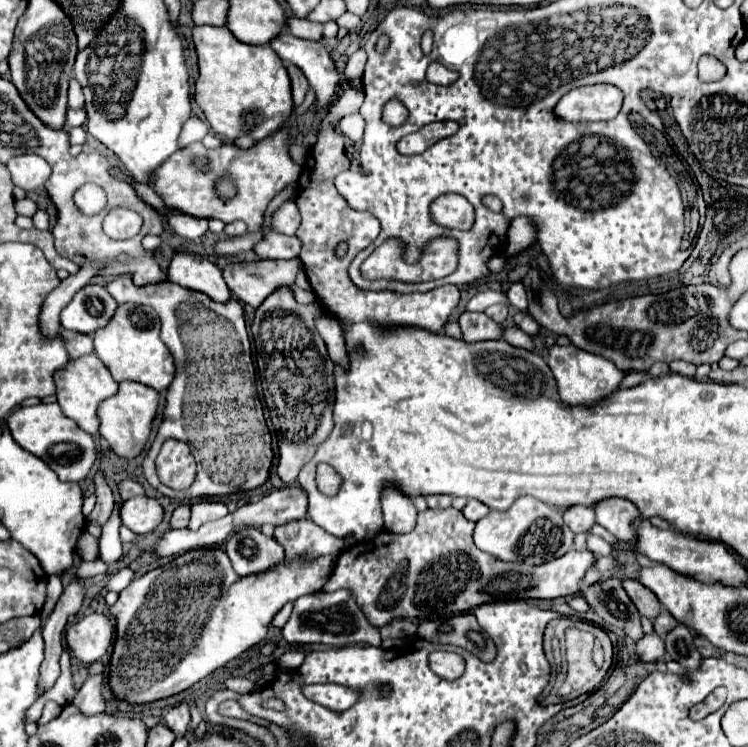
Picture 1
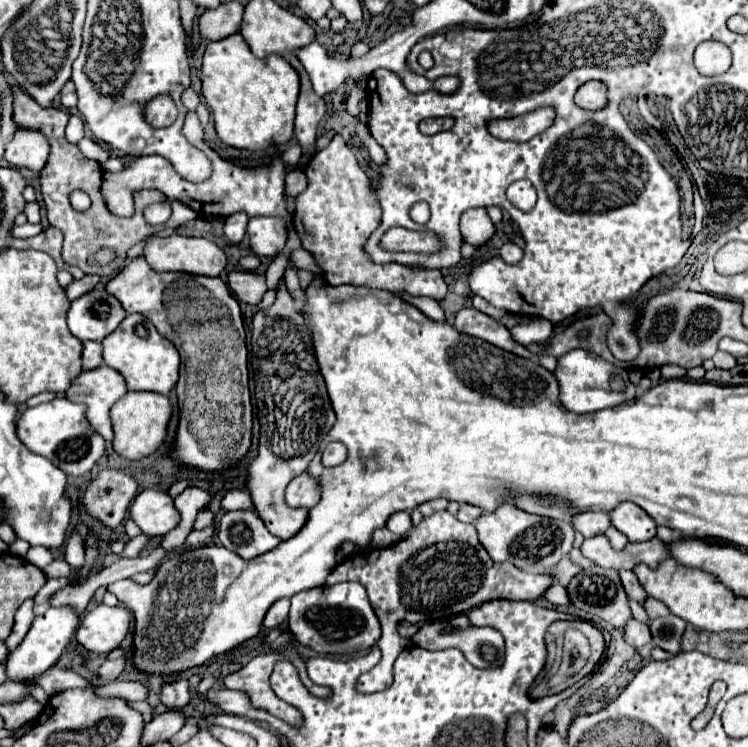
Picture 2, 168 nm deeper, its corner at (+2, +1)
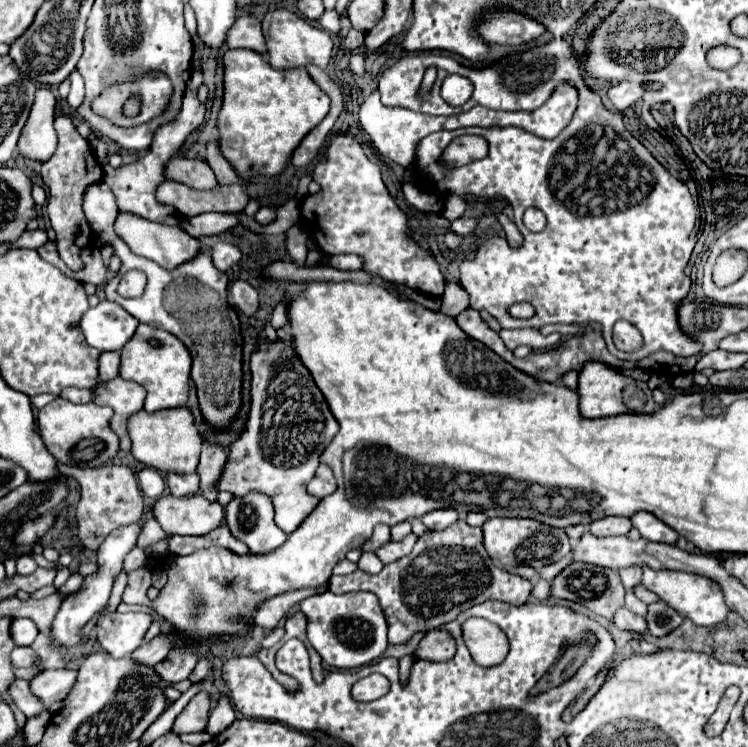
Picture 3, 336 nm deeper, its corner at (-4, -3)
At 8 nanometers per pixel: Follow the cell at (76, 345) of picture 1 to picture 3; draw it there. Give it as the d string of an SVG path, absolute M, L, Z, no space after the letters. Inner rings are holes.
M102 352L100 360L98 360L98 372L100 372L100 380L112 380L114 376L118 376L118 366L120 366L120 352Z

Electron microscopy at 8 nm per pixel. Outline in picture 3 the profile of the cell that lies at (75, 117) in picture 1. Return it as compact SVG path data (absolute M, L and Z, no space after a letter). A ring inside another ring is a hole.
M78 70L72 72L70 82L72 82L72 88L70 88L70 94L68 94L66 100L68 100L68 104L70 104L72 108L78 108L78 106L82 104L82 100L84 100L84 80L82 80L82 76L78 74Z

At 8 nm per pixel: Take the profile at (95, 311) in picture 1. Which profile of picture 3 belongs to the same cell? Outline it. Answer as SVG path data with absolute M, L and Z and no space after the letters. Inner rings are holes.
M102 300L98 306L84 312L80 320L80 328L86 336L86 342L100 352L120 350L134 334L140 322L124 312L120 304Z

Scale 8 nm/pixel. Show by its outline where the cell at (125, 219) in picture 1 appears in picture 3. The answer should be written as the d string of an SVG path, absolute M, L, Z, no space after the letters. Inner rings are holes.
M186 90L184 92L184 100L182 100L182 110L178 114L178 118L172 124L166 124L160 128L160 132L156 132L156 138L148 150L148 154L132 164L124 164L120 168L112 168L112 166L104 166L104 176L102 180L112 188L114 196L116 196L116 204L120 212L132 212L138 216L144 216L146 220L158 222L158 224L176 224L176 212L172 206L168 204L160 204L156 200L156 188L158 184L162 184L166 180L164 168L168 164L168 160L172 160L176 156L176 152L180 152L180 148L184 146L186 138L204 122L204 104L198 102L196 92Z

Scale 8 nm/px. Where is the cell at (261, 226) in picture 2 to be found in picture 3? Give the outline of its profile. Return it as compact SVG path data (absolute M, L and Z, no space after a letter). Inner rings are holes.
M262 206L258 212L256 212L256 222L258 224L270 224L276 220L276 210L274 208L268 208L268 206Z

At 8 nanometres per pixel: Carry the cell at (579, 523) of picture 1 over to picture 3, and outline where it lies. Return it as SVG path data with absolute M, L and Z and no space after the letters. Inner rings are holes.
M606 516L606 518L600 518L600 520L594 520L588 530L594 534L594 536L618 536L618 534L628 534L628 530L632 528L630 524L630 518L622 518L622 516Z

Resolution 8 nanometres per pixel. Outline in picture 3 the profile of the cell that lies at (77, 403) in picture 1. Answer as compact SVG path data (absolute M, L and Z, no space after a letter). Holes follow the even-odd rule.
M116 376L116 380L108 380L104 384L96 384L96 400L92 400L98 406L110 406L114 410L114 416L110 420L112 432L120 438L120 450L130 452L130 438L126 432L126 420L132 412L138 412L144 406L146 390L136 384L128 382L122 376Z

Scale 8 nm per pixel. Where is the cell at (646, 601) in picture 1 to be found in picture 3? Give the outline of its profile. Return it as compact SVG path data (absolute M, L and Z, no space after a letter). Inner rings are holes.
M622 568L618 570L622 584L626 590L634 590L642 582L642 570L640 568Z

